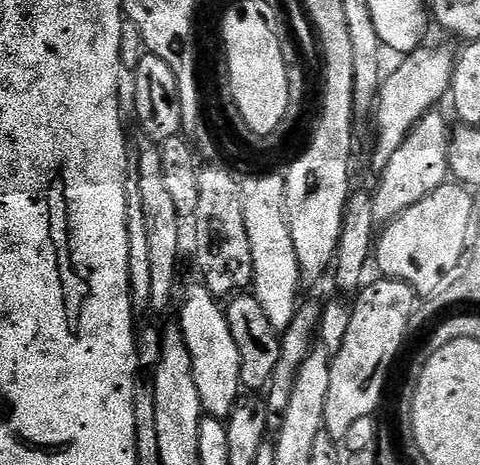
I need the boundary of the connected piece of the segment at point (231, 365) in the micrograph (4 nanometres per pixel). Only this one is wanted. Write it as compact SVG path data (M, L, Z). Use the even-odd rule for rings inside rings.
M205 284L191 287L185 298L185 307L181 310L179 329L185 335L185 343L188 344L189 354L193 358L199 406L209 413L206 415L225 420L238 409L237 397L243 394L243 387L239 344L235 342L226 307L220 304L222 303Z

